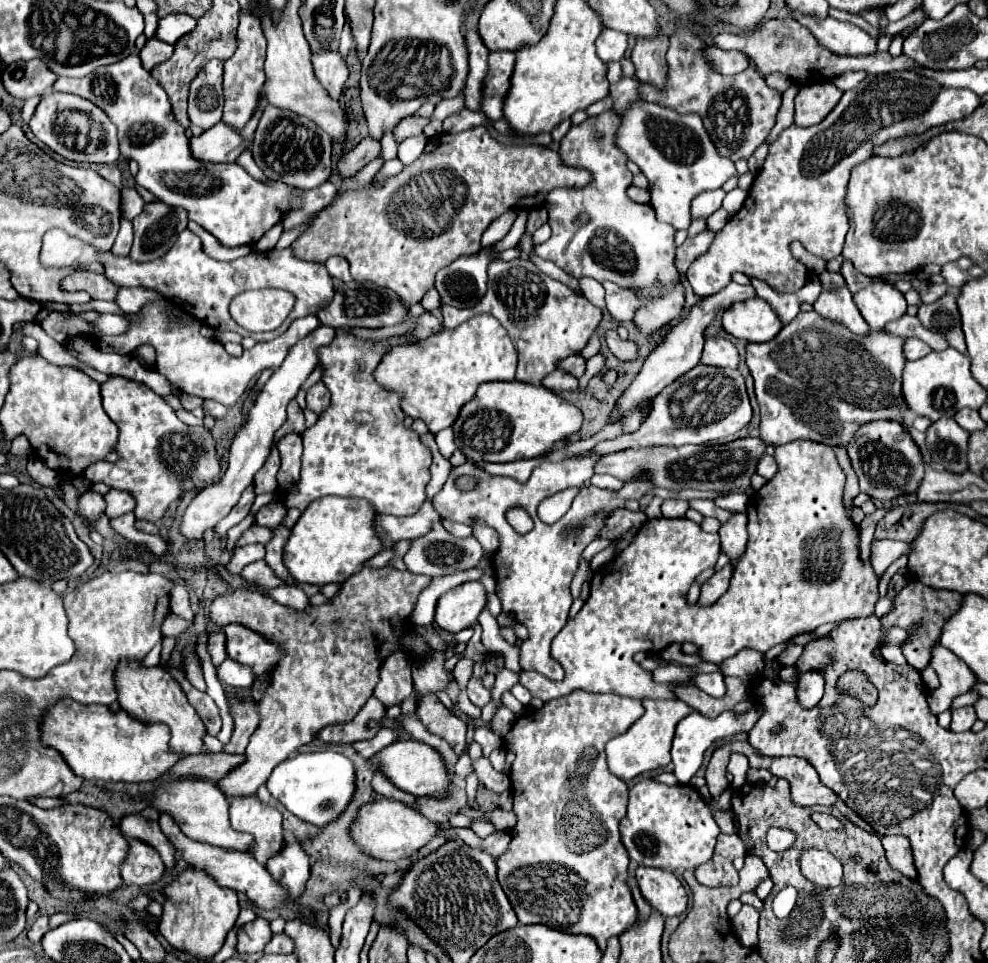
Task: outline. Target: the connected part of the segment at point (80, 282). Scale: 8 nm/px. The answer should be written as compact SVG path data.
M77 269L73 275L65 277L61 287L68 292L86 291L93 300L115 301L119 287L113 287L109 279L101 273Z

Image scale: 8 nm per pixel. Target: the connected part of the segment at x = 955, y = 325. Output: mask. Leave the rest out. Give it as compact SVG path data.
M953 291L935 303L921 305L919 307L919 321L925 327L943 333L947 337L949 345L955 347L957 351L961 351L961 353L967 351L963 329L961 329L961 315L957 309L957 295Z

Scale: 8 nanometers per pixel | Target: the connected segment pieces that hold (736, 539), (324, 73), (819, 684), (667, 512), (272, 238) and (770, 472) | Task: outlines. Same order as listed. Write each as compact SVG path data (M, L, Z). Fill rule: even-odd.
M735 513L727 523L721 525L719 529L721 537L721 549L731 557L731 563L739 559L747 545L747 515L745 513Z
M339 51L313 53L311 61L315 67L315 77L321 81L321 85L329 91L333 99L339 99L345 87L345 81L349 77L349 69L341 53Z
M817 671L805 673L799 685L799 701L805 707L813 707L821 697L823 697L823 675Z
M667 499L661 505L663 517L683 517L687 509L689 509L689 503L687 501L677 501L677 499Z
M277 223L271 231L267 231L267 233L253 245L253 249L255 249L255 251L271 251L271 249L275 247L275 243L277 243L281 231L283 231L283 225Z
M765 453L765 455L759 459L759 463L757 463L757 473L769 481L769 479L775 475L775 471L777 471L775 459Z

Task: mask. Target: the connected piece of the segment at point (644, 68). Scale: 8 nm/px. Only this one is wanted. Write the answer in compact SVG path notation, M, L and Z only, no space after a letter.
M659 31L655 39L637 39L631 51L631 59L637 67L637 77L641 83L653 83L663 87L667 79L665 51L669 47L669 37Z

